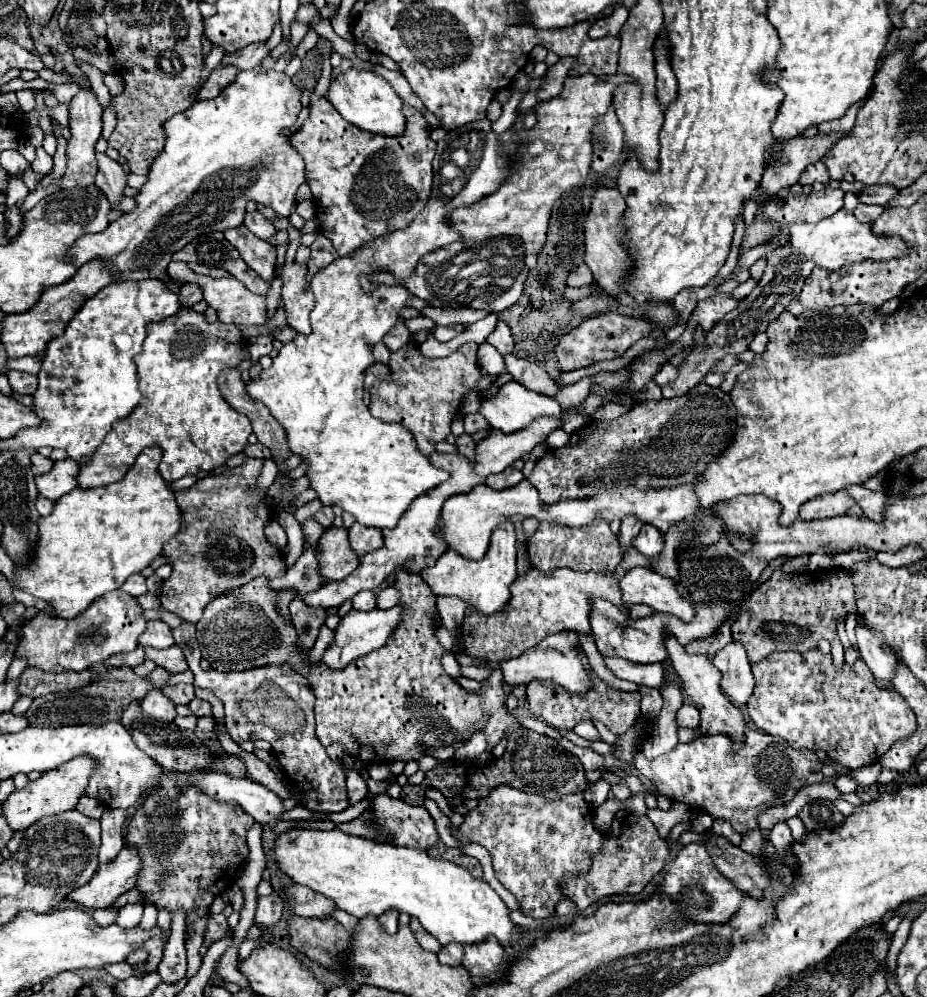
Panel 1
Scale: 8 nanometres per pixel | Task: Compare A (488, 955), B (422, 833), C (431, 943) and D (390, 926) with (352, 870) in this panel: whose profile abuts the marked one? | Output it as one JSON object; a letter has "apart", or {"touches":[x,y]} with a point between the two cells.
{"A":{"touches":[486,939]},"B":{"touches":[400,846]},"C":{"touches":[426,930]},"D":{"touches":[389,909]}}

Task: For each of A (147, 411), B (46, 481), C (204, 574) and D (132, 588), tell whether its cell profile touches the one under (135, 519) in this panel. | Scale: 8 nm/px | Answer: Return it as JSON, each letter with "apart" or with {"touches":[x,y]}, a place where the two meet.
{"A":{"touches":[130,467]},"B":{"touches":[64,494]},"C":{"touches":[180,522]},"D":{"touches":[128,577]}}

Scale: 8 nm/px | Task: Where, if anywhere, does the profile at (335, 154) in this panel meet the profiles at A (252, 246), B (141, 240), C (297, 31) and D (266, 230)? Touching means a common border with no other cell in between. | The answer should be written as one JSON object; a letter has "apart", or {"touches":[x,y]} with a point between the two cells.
{"A":"apart","B":{"touches":[300,155]},"C":"apart","D":"apart"}

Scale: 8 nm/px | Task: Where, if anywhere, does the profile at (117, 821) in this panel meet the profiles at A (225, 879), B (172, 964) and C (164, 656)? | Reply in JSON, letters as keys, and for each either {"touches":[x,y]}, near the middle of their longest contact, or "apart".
{"A":{"touches":[124,832]},"B":"apart","C":"apart"}

